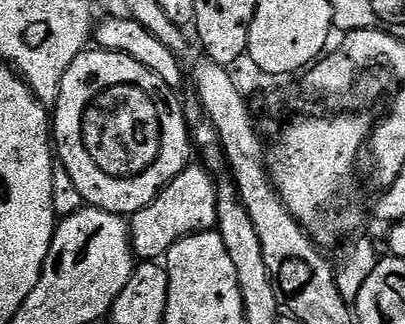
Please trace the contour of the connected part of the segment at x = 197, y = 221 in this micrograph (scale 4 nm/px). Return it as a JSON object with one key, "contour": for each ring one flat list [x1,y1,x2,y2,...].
{"contour":[[187,164,186,169,176,179,172,179,152,199,148,207,129,218,130,247,135,258,146,263,154,263,165,258,166,253,182,237,193,233,213,230,218,223,218,191,211,170,201,164]]}

